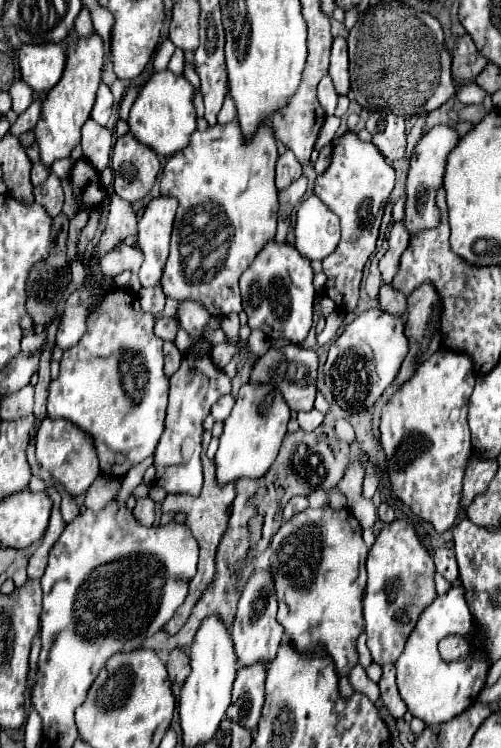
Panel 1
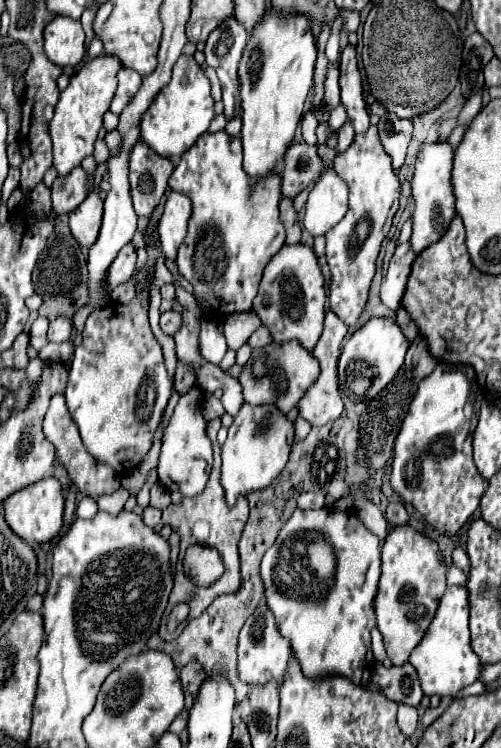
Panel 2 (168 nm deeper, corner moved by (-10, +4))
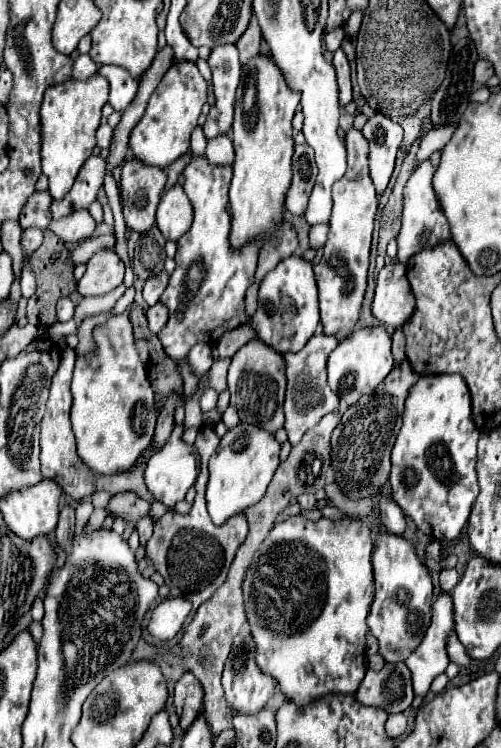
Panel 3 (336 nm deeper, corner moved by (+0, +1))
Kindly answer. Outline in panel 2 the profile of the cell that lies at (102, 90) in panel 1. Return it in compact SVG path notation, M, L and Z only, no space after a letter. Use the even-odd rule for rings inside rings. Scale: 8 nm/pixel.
M122 67L120 73L118 73L118 89L116 89L116 95L114 95L114 99L112 99L110 111L114 111L116 115L120 115L120 109L124 109L124 105L126 105L126 103L134 97L134 93L138 91L140 81L142 81L142 75L140 75L140 73L134 73L132 69Z

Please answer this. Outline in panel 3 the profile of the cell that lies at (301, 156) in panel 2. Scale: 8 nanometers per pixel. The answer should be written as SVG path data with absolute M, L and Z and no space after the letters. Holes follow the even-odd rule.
M308 144L296 146L292 156L292 184L286 192L286 202L284 202L288 212L296 216L304 214L316 174L318 170L314 164L314 152L308 148Z

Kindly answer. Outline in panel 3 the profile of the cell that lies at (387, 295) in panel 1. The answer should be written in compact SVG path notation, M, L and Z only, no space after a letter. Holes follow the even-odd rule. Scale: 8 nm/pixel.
M400 328L394 330L392 334L392 354L394 354L394 362L400 364L404 358L406 358L406 352L404 352L404 334Z

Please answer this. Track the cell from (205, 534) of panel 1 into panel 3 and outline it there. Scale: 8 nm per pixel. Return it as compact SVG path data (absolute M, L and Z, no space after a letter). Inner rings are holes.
M202 424L198 438L194 442L194 446L198 448L198 454L200 454L200 462L202 462L198 480L194 484L194 488L196 488L194 504L192 504L190 512L184 516L166 512L160 520L156 520L154 534L152 534L150 542L146 544L146 554L152 558L154 568L162 574L166 586L170 588L170 596L182 596L182 598L190 600L192 610L196 610L202 602L206 602L224 584L228 568L232 564L232 558L248 532L248 522L246 522L244 514L232 516L222 526L216 526L208 516L206 500L204 500L206 484L208 484L208 460L214 454L218 442L220 442L220 438L216 436L214 426Z

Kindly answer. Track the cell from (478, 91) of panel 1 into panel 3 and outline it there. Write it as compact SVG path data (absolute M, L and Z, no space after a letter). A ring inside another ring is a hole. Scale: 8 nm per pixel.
M440 126L440 128L432 128L432 130L422 138L416 160L418 160L418 162L422 162L422 160L430 158L430 154L432 154L432 152L436 152L436 150L444 148L444 144L452 138L454 130L456 130L454 126Z

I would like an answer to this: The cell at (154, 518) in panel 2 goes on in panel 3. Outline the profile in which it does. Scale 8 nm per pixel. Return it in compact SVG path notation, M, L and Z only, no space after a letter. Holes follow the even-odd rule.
M150 516L140 518L140 520L138 520L136 530L138 530L138 534L140 534L140 542L142 542L142 544L146 544L146 542L148 542L148 538L152 536L152 518L150 518Z

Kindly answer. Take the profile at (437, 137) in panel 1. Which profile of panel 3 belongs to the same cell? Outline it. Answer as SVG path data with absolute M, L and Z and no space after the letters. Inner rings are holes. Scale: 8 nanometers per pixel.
M424 160L422 164L416 166L412 176L406 182L404 188L404 212L402 212L402 228L398 234L398 262L406 264L406 260L420 250L426 250L430 246L440 244L442 240L450 238L450 228L448 220L444 216L444 210L436 198L436 192L432 188L432 176L434 176L434 166L430 160Z

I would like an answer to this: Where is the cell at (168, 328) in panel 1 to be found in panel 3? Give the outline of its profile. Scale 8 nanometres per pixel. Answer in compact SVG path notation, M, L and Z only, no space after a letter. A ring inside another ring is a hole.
M158 302L158 304L150 306L150 310L146 312L146 318L148 318L148 328L150 328L150 332L158 334L158 332L166 326L166 322L168 322L168 312L166 312L164 304Z

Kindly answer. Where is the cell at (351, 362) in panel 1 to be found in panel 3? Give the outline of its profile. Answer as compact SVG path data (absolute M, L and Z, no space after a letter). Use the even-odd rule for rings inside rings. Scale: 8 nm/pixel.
M370 326L354 330L346 340L342 340L328 358L328 384L348 404L356 404L362 394L370 394L394 368L392 358L392 338L384 326Z

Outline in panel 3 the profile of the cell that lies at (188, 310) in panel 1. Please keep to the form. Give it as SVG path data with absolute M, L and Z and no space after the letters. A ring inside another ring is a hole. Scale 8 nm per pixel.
M198 342L190 352L188 352L188 362L194 368L196 376L202 376L204 372L210 370L212 366L212 346L206 342Z

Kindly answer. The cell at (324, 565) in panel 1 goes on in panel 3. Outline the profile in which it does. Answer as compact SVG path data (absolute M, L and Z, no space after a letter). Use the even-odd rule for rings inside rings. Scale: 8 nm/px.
M300 514L290 516L272 528L246 572L242 590L250 630L258 648L256 662L262 672L278 680L284 696L296 704L308 704L324 694L354 694L362 684L362 676L366 674L366 616L374 600L368 530L368 524L356 518L322 518L312 522ZM292 588L304 596L304 604L298 604L290 596Z

